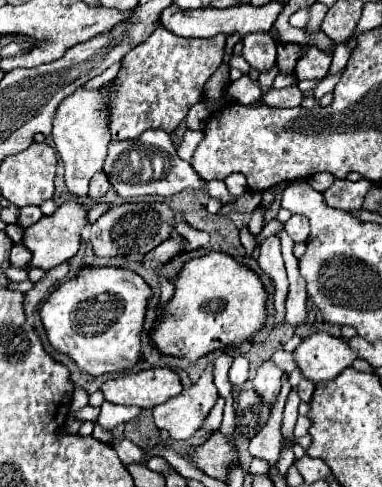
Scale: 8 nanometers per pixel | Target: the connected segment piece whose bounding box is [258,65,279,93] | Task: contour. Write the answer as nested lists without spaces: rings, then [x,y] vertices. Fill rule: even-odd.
[[[277,65],[272,67],[268,71],[261,72],[258,78],[259,86],[264,93],[273,88],[273,82],[277,74],[279,73]]]

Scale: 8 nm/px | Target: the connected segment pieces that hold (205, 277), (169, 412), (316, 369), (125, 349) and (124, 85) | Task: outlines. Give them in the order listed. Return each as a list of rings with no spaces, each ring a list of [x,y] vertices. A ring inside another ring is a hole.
[[[210,252],[206,256],[188,260],[178,272],[178,278],[174,280],[174,296],[170,298],[168,304],[162,306],[160,324],[152,330],[152,342],[162,354],[194,362],[214,350],[250,342],[250,338],[262,328],[264,318],[266,318],[266,290],[260,278],[246,266],[240,266],[232,256],[222,252]]]
[[[212,364],[206,366],[206,370],[202,372],[200,380],[190,386],[188,390],[182,390],[180,396],[174,396],[172,400],[166,400],[164,404],[158,404],[154,408],[154,424],[158,430],[166,430],[170,434],[172,440],[188,440],[202,424],[202,420],[208,416],[208,412],[212,410],[212,406],[218,400],[218,390],[214,386],[214,378],[212,378]]]
[[[314,332],[294,350],[296,364],[304,378],[312,382],[334,380],[344,368],[356,360],[356,352],[346,340],[330,336],[328,332]]]
[[[84,266],[76,278],[60,284],[48,296],[48,300],[40,308],[40,318],[52,348],[70,356],[82,372],[88,372],[92,376],[114,374],[130,370],[140,360],[140,332],[150,296],[150,286],[132,270]]]
[[[156,28],[150,38],[142,44],[134,46],[124,60],[120,62],[120,72],[110,84],[110,136],[114,140],[134,140],[142,132],[150,128],[162,128],[164,132],[172,132],[188,114],[188,110],[198,104],[204,96],[204,84],[224,62],[226,36],[212,36],[212,38],[180,38],[166,28]]]

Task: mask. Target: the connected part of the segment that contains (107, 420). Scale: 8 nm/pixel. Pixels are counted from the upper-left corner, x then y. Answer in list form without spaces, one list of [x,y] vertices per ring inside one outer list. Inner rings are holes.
[[[104,402],[100,406],[100,414],[96,418],[96,424],[100,424],[106,430],[112,430],[116,424],[128,422],[130,418],[134,418],[138,414],[140,414],[140,408],[136,408],[136,406],[118,406],[118,404]]]

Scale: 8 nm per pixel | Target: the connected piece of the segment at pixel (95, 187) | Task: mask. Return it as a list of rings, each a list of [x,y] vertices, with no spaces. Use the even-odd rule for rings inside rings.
[[[98,172],[98,174],[90,180],[90,192],[88,192],[88,196],[90,196],[92,200],[100,200],[108,190],[110,190],[110,182],[108,182],[106,174],[104,174],[104,172]]]

